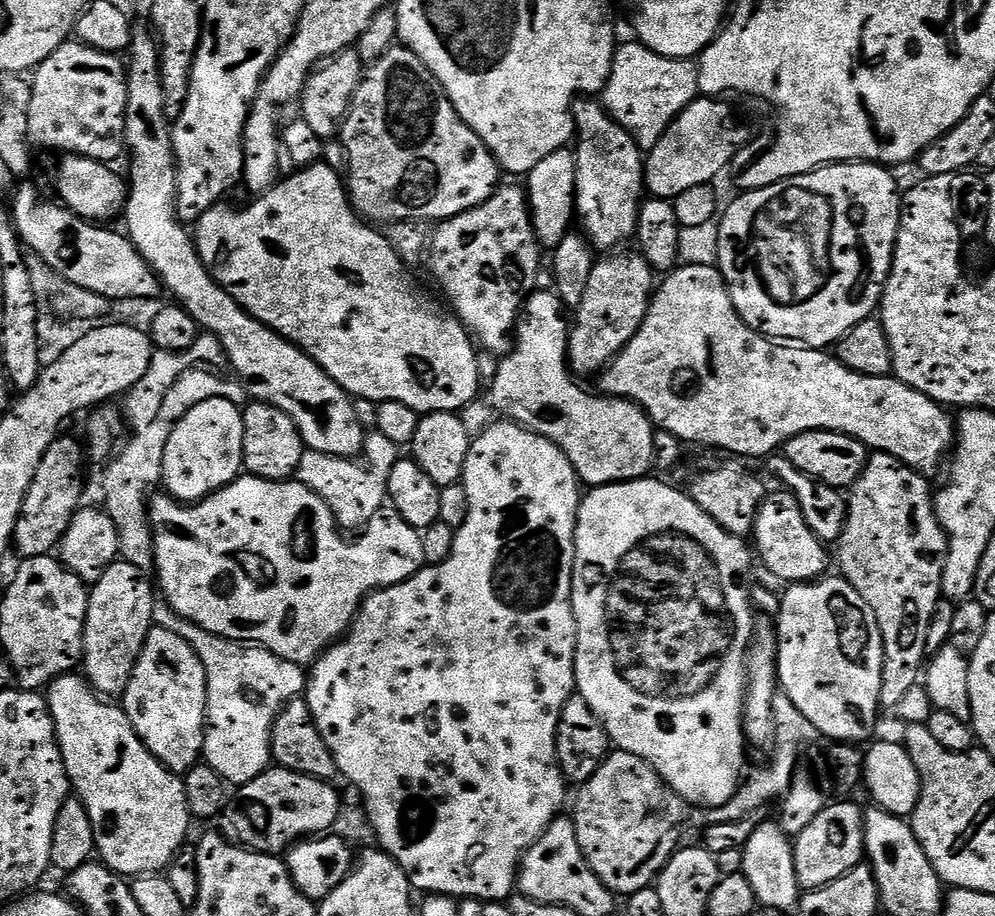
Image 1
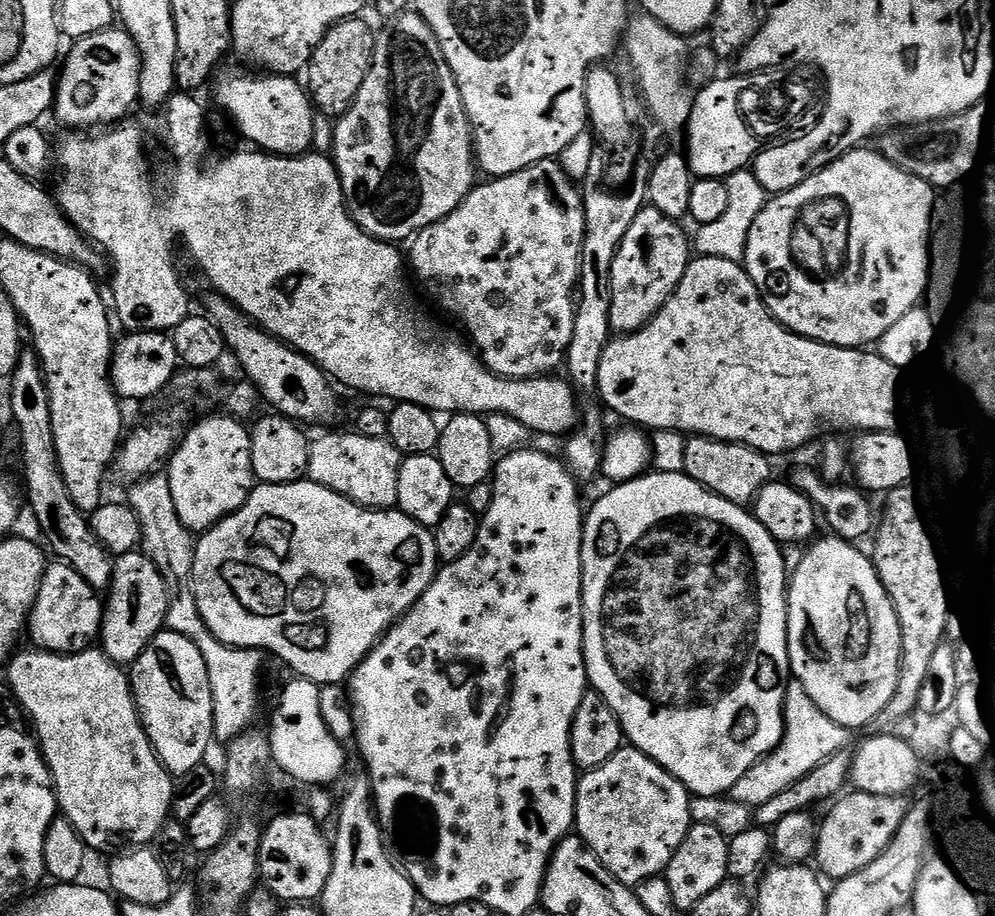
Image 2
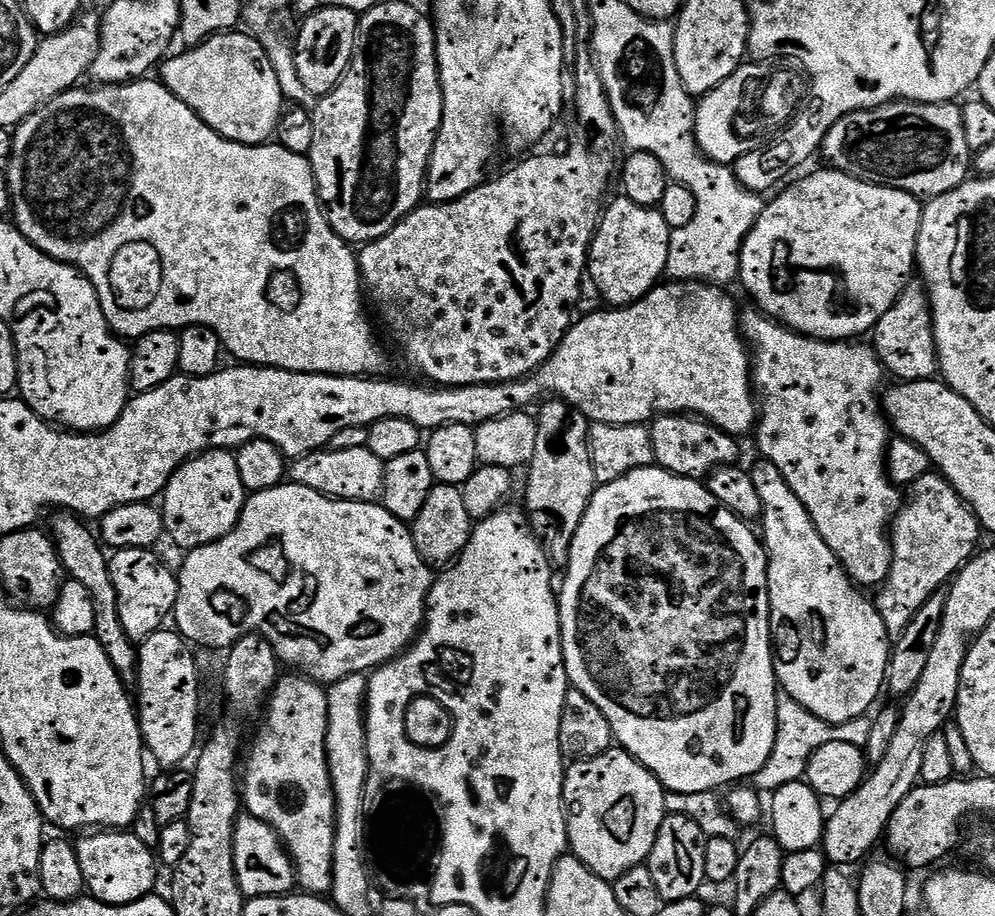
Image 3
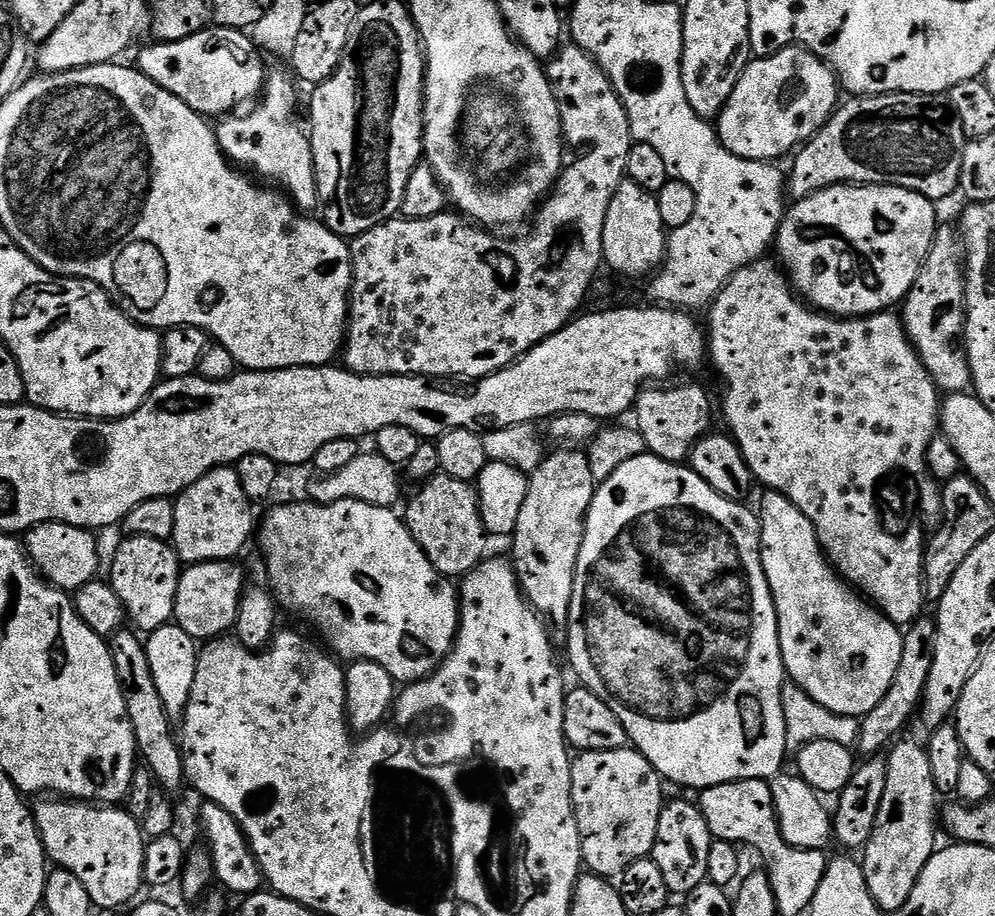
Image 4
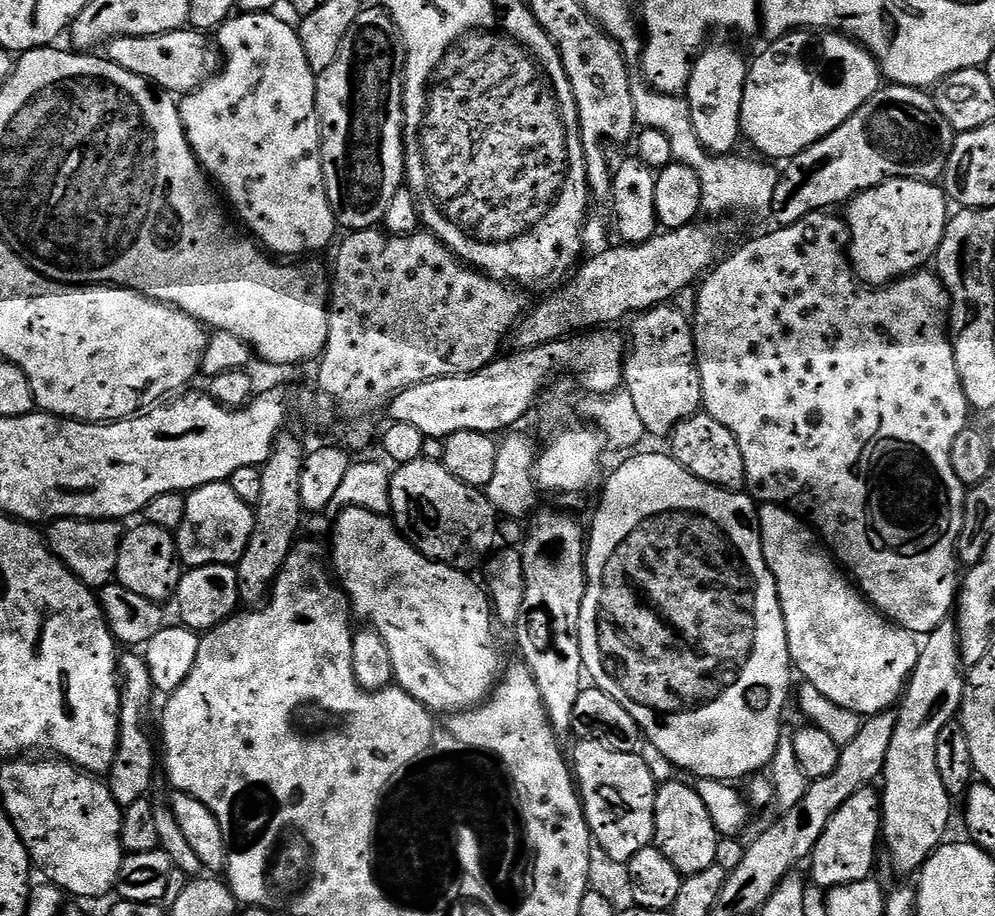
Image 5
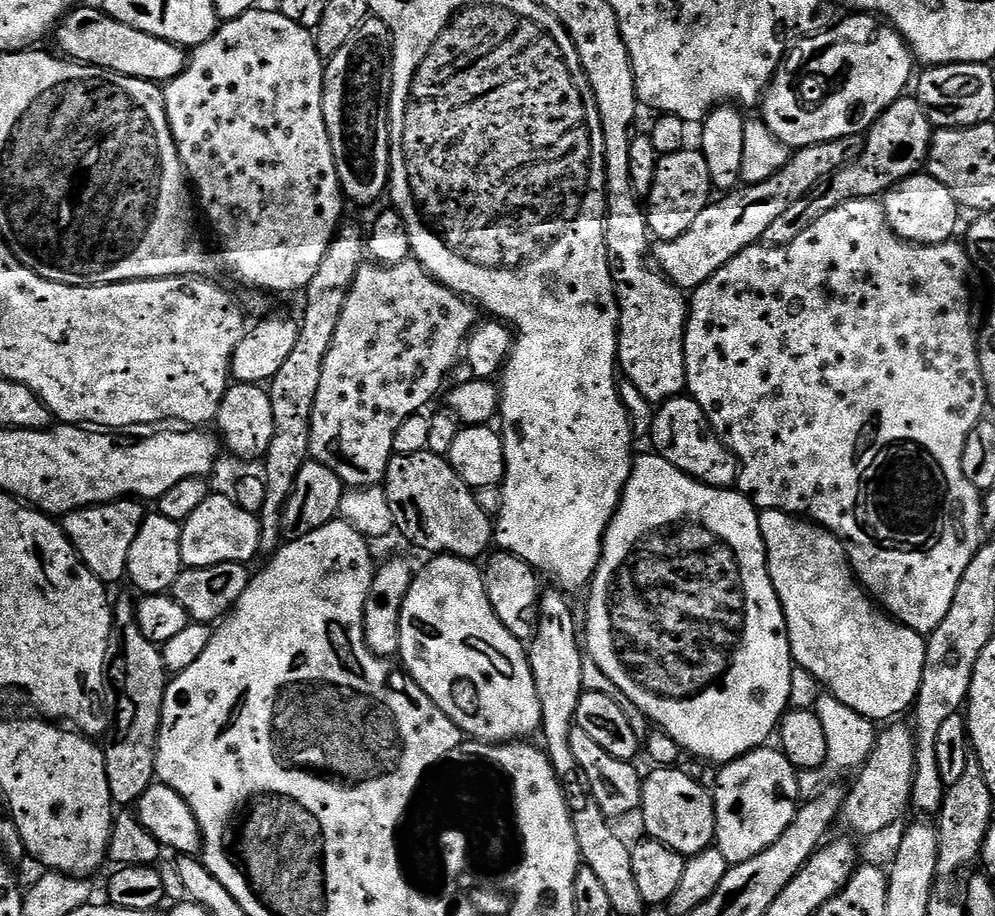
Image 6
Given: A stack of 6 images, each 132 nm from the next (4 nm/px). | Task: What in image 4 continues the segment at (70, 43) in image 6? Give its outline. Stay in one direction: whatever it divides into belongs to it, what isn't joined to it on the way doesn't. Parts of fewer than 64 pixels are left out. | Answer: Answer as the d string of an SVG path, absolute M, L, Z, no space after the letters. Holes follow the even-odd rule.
M209 26L173 44L152 44L140 52L140 72L205 118L223 117L235 109L236 100L255 101L263 93L265 57L247 31Z

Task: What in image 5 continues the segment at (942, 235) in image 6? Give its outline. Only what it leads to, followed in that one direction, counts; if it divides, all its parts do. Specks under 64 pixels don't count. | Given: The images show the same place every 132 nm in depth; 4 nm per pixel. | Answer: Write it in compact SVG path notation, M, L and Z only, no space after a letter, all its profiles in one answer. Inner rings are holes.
M887 180L853 196L846 205L846 223L850 237L846 255L853 272L865 284L883 286L931 265L950 219L948 208L950 209L950 201L943 187L939 183L926 180Z

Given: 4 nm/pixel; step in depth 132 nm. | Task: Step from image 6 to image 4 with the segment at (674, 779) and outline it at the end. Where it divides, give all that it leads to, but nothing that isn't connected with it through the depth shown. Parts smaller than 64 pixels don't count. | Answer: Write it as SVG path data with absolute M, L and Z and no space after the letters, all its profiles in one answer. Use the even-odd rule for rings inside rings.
M687 798L669 800L660 810L660 821L656 831L656 841L650 853L650 859L658 862L662 875L666 877L669 893L676 892L681 898L687 897L700 884L708 880L707 866L713 854L711 844L714 837L708 829L706 818L695 803Z

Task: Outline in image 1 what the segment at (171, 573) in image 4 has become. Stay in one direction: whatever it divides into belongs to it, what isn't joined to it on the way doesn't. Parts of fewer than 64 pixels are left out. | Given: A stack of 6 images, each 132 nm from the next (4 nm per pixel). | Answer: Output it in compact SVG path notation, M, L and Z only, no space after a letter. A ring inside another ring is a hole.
M125 562L111 564L102 574L102 578L97 584L91 585L88 594L88 609L86 610L86 622L84 623L84 658L82 661L82 672L92 691L104 698L123 697L128 683L132 677L132 671L136 665L136 660L140 656L140 651L144 648L144 643L149 632L154 625L152 615L157 597L152 596L154 584L151 579L138 567Z

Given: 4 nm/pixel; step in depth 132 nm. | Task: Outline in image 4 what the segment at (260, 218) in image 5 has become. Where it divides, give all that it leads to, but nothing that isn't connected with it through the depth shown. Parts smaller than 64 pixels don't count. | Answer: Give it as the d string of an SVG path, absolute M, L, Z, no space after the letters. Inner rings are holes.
M269 71L264 81L263 93L255 105L257 108L245 116L225 115L215 125L214 131L220 149L233 165L257 177L265 176L268 179L265 181L279 186L287 193L297 209L312 210L308 208L315 209L320 203L320 195L316 189L312 141L296 121L297 81L285 72Z

